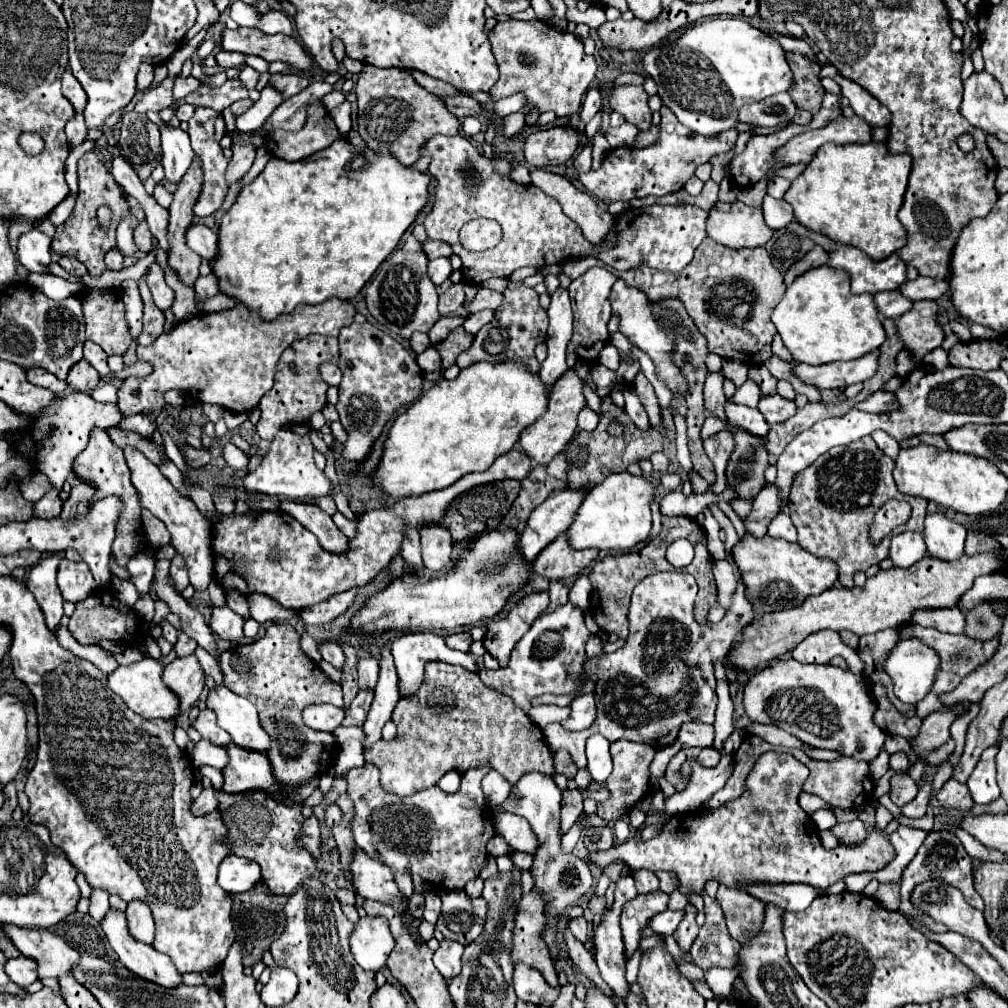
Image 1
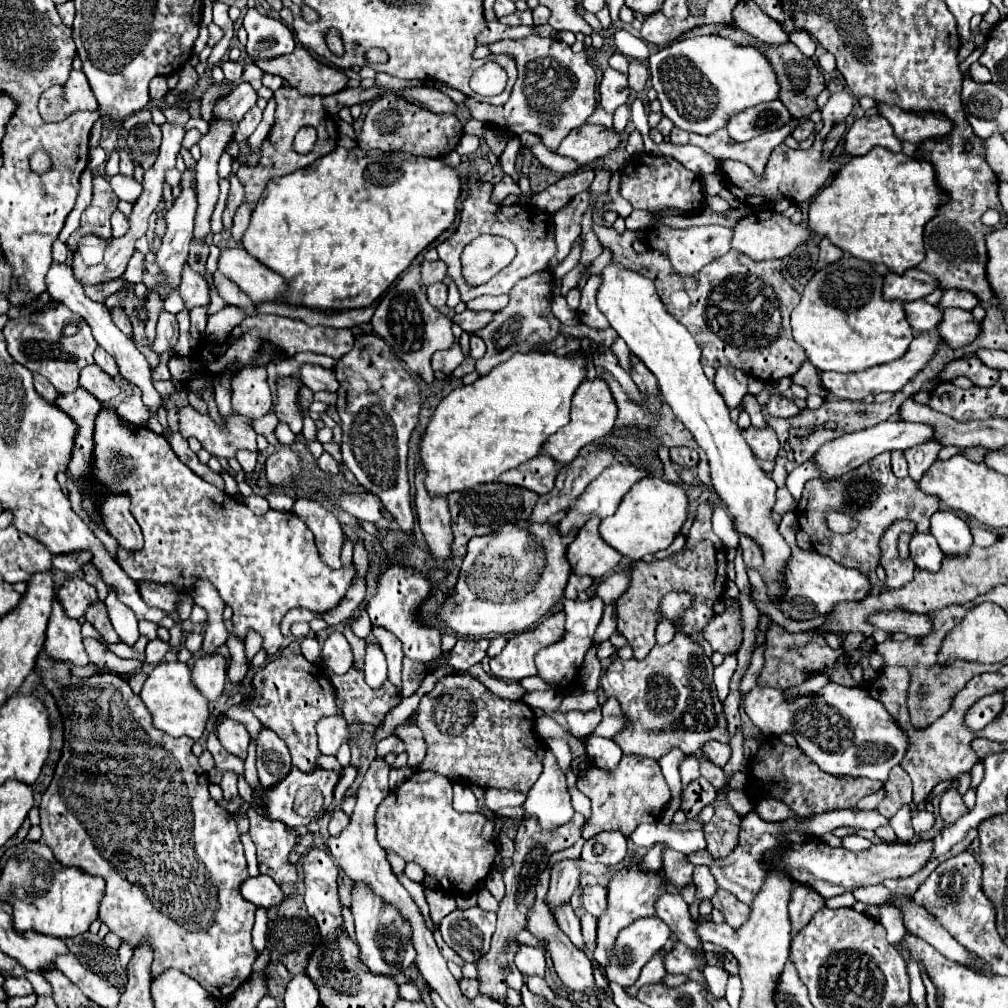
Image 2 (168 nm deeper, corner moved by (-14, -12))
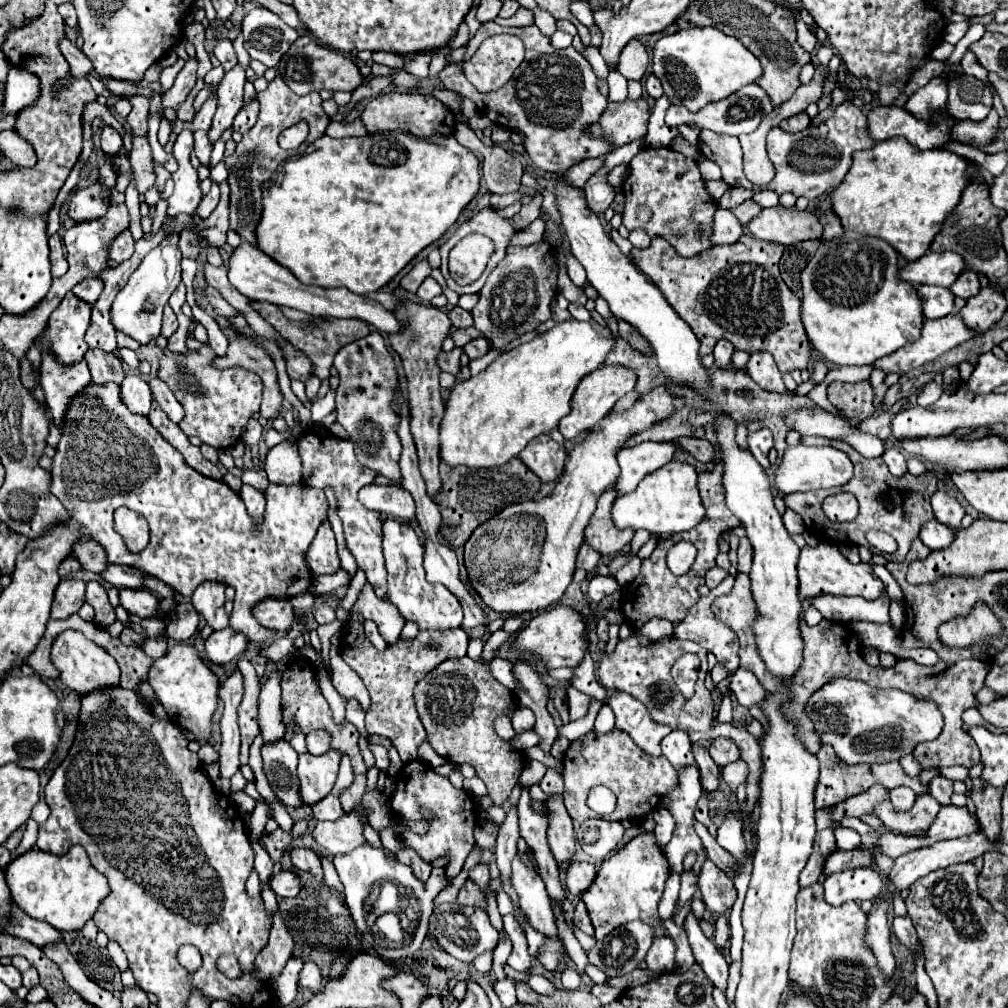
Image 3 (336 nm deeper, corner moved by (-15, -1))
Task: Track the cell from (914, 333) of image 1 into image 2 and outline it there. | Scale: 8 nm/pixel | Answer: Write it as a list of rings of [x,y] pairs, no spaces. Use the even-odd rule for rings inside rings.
[[[947,309],[943,321],[939,323],[939,333],[947,347],[965,347],[973,343],[981,333],[981,323],[973,319],[971,311]]]

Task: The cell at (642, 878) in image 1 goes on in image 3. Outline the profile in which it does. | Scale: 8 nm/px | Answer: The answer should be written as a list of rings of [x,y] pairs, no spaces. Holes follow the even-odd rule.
[[[690,910],[686,920],[684,920],[684,930],[692,948],[692,954],[696,962],[702,966],[706,976],[718,986],[720,990],[726,990],[726,980],[728,980],[728,962],[724,960],[722,952],[716,948],[716,944],[704,936],[700,928],[700,920],[694,916]]]

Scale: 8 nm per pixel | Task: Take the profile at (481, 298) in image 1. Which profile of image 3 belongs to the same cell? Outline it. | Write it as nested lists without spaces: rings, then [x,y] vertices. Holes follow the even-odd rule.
[[[454,306],[454,308],[448,312],[448,318],[452,320],[452,324],[454,324],[456,328],[468,328],[468,326],[474,324],[472,312],[468,312],[468,310],[460,308],[460,306]]]

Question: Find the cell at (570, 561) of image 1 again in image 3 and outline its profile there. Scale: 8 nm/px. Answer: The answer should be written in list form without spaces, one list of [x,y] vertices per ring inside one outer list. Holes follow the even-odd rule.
[[[608,488],[596,506],[596,512],[592,514],[590,524],[584,530],[584,542],[594,548],[596,552],[600,552],[602,556],[612,556],[618,554],[634,536],[632,530],[618,530],[612,524],[610,518],[610,506],[616,498],[616,492],[612,488]]]

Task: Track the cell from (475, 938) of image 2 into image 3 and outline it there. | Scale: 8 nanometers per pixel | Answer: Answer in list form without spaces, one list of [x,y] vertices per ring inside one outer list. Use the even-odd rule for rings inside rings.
[[[440,904],[430,916],[430,930],[444,946],[444,950],[462,962],[472,962],[478,954],[494,950],[494,946],[498,944],[498,930],[492,928],[490,918],[482,908],[460,906],[460,904]]]

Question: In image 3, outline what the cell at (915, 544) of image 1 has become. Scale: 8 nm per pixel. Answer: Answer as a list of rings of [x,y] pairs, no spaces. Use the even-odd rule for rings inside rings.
[[[930,520],[924,524],[920,530],[920,540],[930,548],[930,550],[944,550],[954,538],[954,530],[948,528],[946,524],[940,524],[938,520]]]

